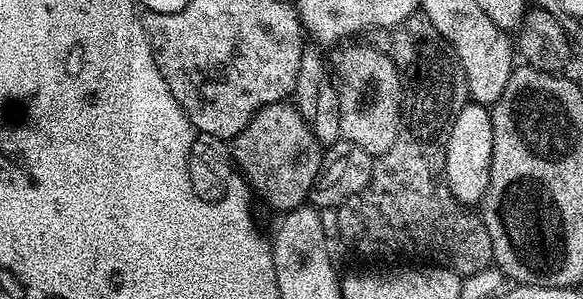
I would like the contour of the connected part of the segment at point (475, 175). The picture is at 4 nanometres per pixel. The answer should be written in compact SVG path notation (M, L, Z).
M473 100L467 101L466 106L460 108L452 124L452 132L448 136L446 183L455 201L467 208L477 207L488 188L492 168L492 118L491 111L487 107Z

